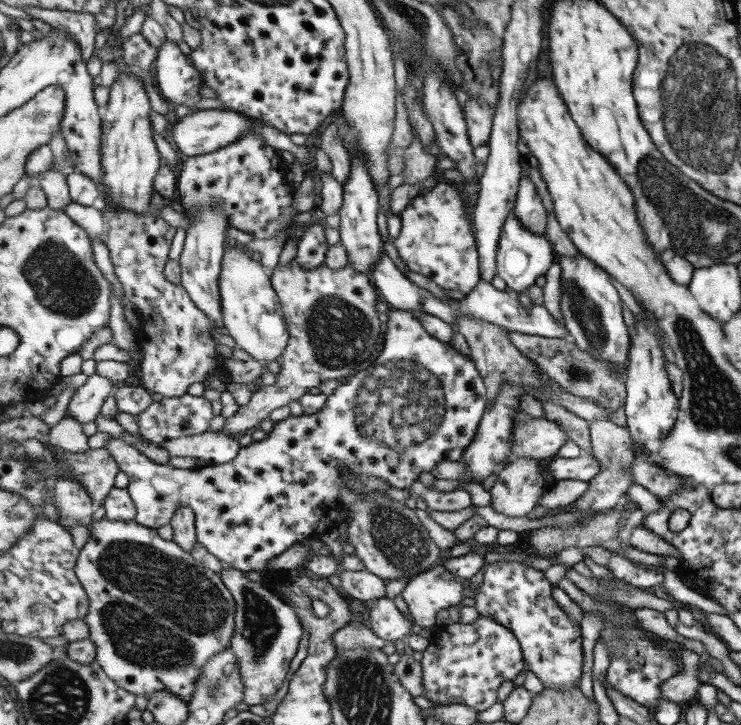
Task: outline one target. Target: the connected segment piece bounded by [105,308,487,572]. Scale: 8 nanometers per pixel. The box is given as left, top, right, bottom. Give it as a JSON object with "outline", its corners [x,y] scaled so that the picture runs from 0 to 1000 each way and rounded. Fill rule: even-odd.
{"outline":[[[525,426],[521,462],[518,463],[518,481],[511,494],[506,495],[505,505],[501,503],[482,516],[476,517],[464,530],[457,530],[452,539],[444,545],[439,557],[432,566],[421,572],[393,574],[385,579],[371,583],[371,590],[360,599],[354,608],[341,608],[337,614],[328,617],[323,626],[312,636],[304,640],[278,640],[271,646],[244,647],[236,646],[220,639],[206,637],[192,622],[185,621],[185,617],[169,610],[166,606],[151,604],[142,617],[157,632],[159,641],[166,651],[170,651],[175,659],[175,669],[170,673],[182,691],[186,708],[181,716],[185,721],[192,721],[193,726],[202,727],[206,731],[213,731],[220,726],[227,726],[233,719],[238,706],[251,695],[255,701],[263,705],[266,713],[265,731],[267,748],[279,756],[290,768],[296,770],[302,779],[312,779],[317,785],[336,789],[352,789],[363,786],[363,775],[368,770],[374,770],[377,764],[386,763],[398,749],[412,746],[413,743],[425,742],[432,734],[441,734],[455,726],[457,710],[466,709],[466,699],[457,692],[457,673],[468,670],[468,665],[460,659],[457,646],[464,643],[470,646],[470,651],[475,657],[489,657],[491,668],[498,662],[498,657],[516,659],[530,673],[555,673],[555,668],[571,654],[571,651],[583,651],[583,646],[588,646],[598,636],[617,637],[623,634],[630,623],[630,619],[640,612],[642,599],[648,592],[648,585],[657,566],[657,537],[655,526],[646,510],[641,505],[641,498],[628,491],[625,486],[617,483],[609,473],[598,472],[596,468],[590,469],[587,462],[571,452],[571,447],[557,436],[559,433],[551,428]]]}

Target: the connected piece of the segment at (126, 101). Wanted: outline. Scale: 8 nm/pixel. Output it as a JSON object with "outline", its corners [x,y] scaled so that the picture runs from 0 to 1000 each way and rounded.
{"outline":[[[165,97],[158,102],[158,110],[148,120],[148,130],[146,137],[146,146],[139,160],[139,188],[138,188],[138,236],[142,237],[142,243],[139,243],[139,255],[142,255],[142,261],[144,261],[144,266],[147,266],[148,279],[154,281],[154,284],[162,284],[162,287],[170,287],[170,290],[178,290],[178,292],[184,292],[188,298],[192,295],[201,295],[206,292],[204,291],[204,279],[206,279],[206,265],[211,265],[209,259],[209,247],[212,247],[212,240],[215,240],[217,230],[217,214],[215,214],[215,207],[212,207],[212,199],[209,199],[209,193],[206,193],[206,168],[204,168],[204,141],[201,141],[201,130],[198,130],[198,124],[196,124],[196,116],[188,110],[188,108],[181,106],[177,101],[167,99]]]}

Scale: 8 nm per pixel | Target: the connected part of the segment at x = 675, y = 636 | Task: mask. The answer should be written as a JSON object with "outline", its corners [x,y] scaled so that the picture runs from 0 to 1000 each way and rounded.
{"outline":[[[881,839],[860,840],[857,843],[864,863],[876,873],[881,873],[892,883],[906,886],[912,892],[924,891],[927,897],[933,897],[943,903],[946,908],[946,917],[957,917],[962,926],[968,926],[969,930],[976,928],[976,919],[965,910],[965,908],[957,909],[957,899],[951,895],[950,888],[943,883],[935,883],[933,880],[923,879],[911,865],[906,863],[897,852],[895,844],[889,841],[881,841]]]}

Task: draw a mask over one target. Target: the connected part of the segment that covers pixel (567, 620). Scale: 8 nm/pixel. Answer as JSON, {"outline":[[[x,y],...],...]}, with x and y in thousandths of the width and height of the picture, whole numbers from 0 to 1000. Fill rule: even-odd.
{"outline":[[[665,775],[657,778],[652,789],[652,803],[645,817],[640,821],[641,837],[652,850],[661,850],[672,855],[692,870],[692,874],[704,888],[707,910],[735,948],[748,950],[772,950],[781,945],[784,930],[787,930],[787,880],[780,858],[775,858],[769,850],[760,843],[760,837],[749,829],[748,807],[738,800],[730,786],[714,783],[700,775]]]}

